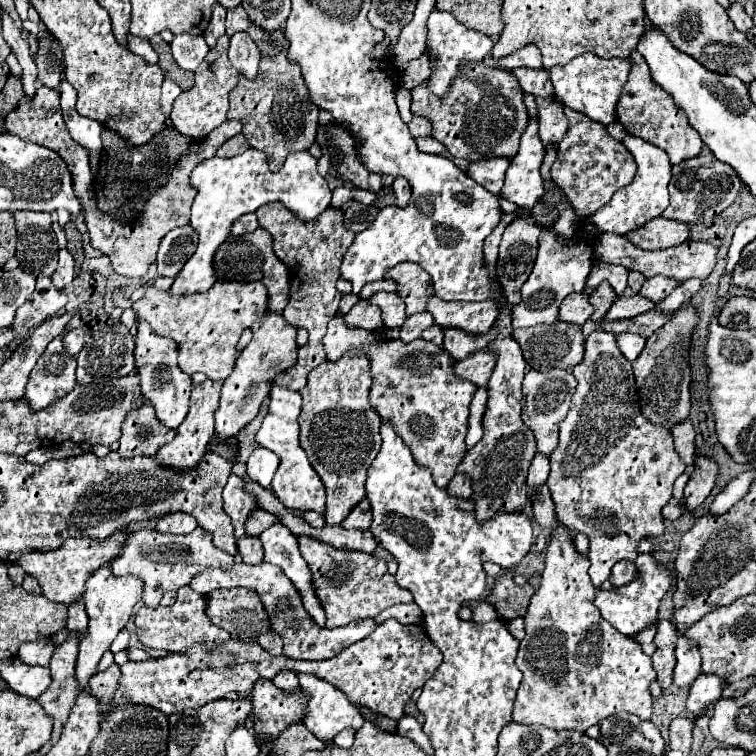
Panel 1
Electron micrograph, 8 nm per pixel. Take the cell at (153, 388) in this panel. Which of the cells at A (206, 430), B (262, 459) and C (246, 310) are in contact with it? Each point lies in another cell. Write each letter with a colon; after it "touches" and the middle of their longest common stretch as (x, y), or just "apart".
A: touches (188, 408)
B: apart
C: touches (172, 340)

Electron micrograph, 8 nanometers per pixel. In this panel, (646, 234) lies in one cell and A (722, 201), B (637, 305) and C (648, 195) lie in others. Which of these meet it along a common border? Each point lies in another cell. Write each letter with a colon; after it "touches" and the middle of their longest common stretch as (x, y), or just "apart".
A: touches (675, 219)
B: apart
C: touches (642, 224)

